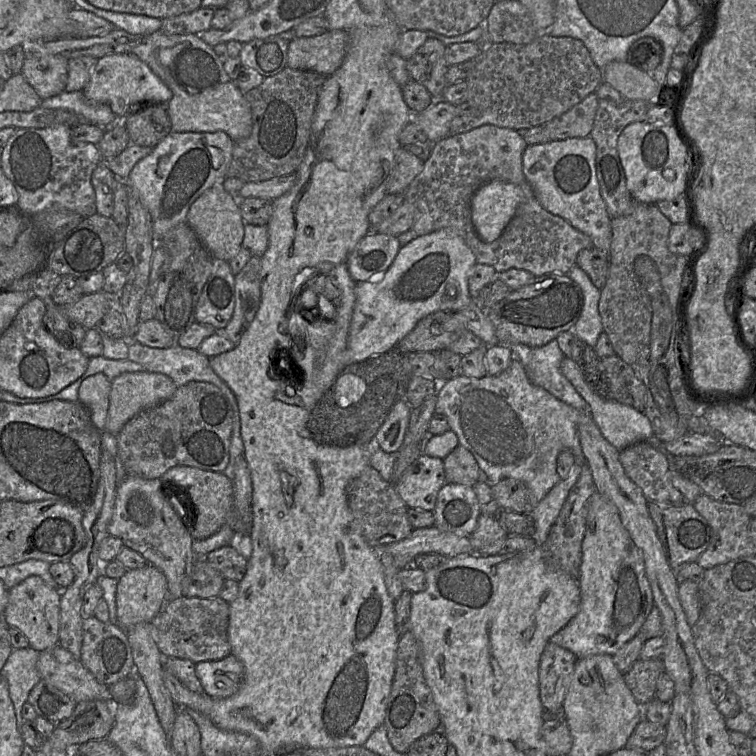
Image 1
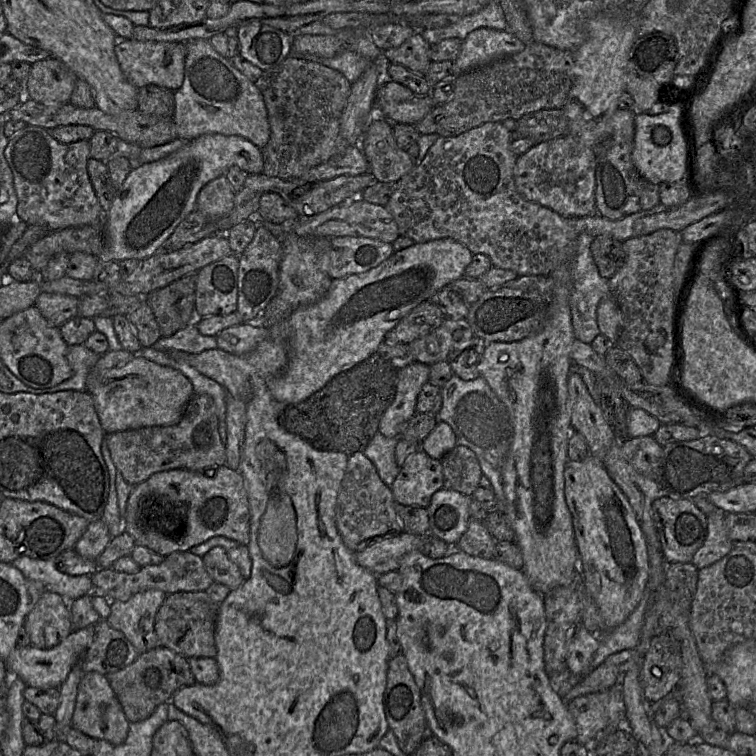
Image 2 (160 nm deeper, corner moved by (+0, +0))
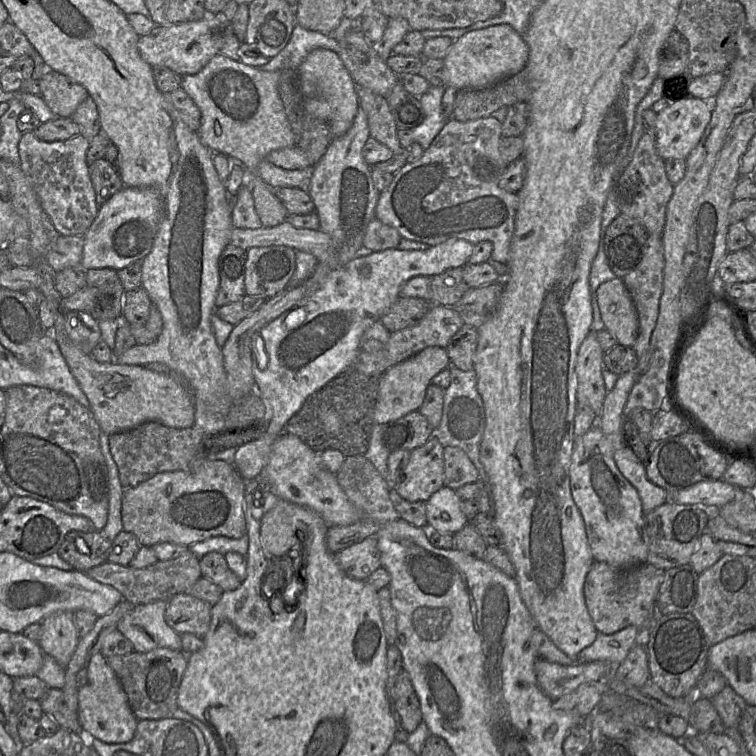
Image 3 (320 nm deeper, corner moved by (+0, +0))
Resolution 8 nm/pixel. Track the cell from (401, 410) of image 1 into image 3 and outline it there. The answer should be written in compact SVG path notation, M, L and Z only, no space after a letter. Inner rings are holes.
M430 346L392 366L379 377L379 391L374 410L374 423L387 424L420 409L431 379L448 368L450 359L446 348Z

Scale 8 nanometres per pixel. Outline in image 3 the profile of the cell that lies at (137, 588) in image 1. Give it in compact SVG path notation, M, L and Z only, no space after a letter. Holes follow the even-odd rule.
M164 600L135 605L120 619L117 630L132 643L135 652L147 653L156 648L181 651L181 635L165 621L166 607Z

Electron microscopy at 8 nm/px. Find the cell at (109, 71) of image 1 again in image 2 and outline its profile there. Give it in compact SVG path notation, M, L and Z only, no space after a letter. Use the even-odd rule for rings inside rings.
M127 38L116 43L115 55L124 76L138 89L153 84L176 91L183 84L186 55L183 42L138 41Z

